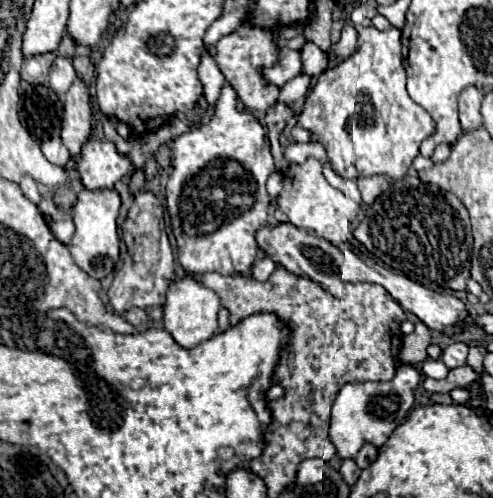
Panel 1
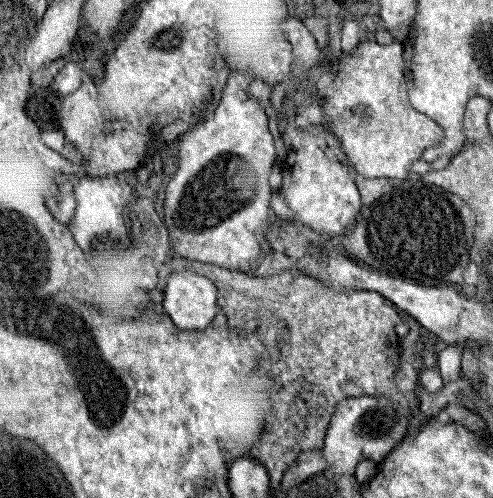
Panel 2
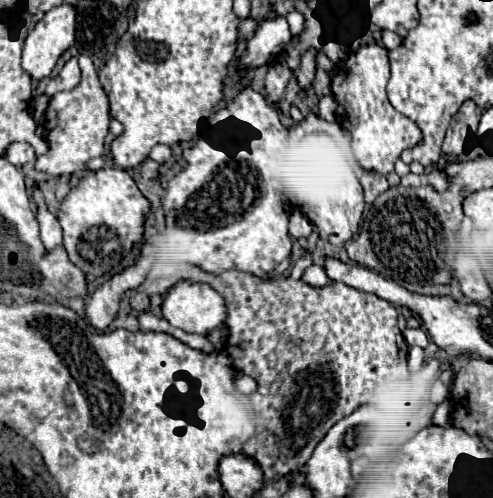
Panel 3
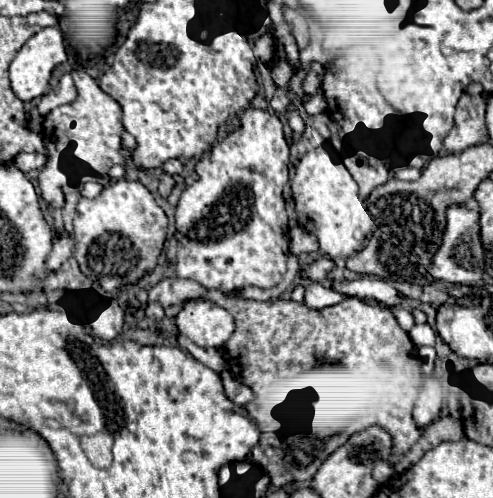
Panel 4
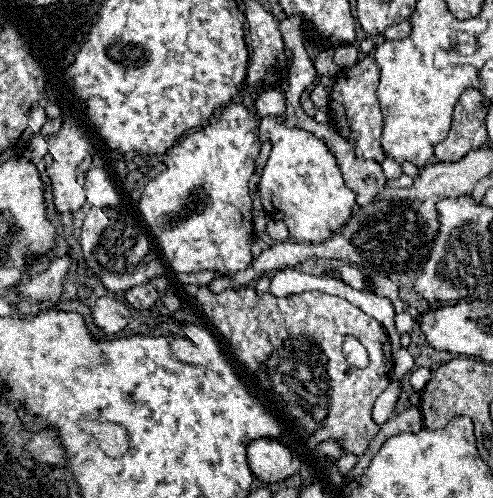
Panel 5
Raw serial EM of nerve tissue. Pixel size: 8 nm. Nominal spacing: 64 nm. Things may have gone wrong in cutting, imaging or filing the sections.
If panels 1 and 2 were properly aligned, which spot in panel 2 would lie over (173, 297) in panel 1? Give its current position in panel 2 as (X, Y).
(171, 280)

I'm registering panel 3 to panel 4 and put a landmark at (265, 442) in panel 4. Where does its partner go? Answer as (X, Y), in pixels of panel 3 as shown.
(260, 435)

